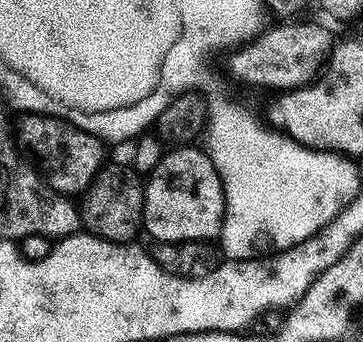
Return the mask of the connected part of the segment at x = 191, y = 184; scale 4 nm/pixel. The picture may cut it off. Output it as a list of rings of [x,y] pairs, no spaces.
[[[192,144],[177,145],[164,152],[143,183],[142,226],[156,242],[208,242],[220,237],[224,223],[222,180],[207,152],[195,148]]]

